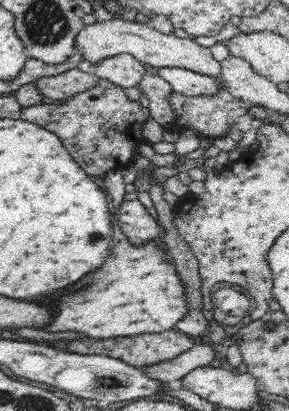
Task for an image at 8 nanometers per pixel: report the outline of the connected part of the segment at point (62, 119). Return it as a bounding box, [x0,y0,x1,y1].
[20,80,150,176]

